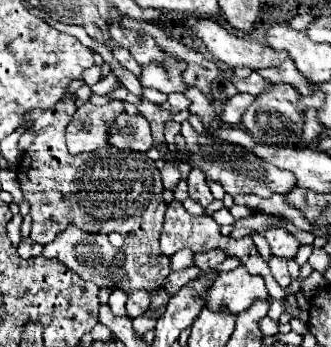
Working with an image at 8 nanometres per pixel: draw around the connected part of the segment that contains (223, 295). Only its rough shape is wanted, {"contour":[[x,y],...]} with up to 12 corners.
{"contour":[[245,266],[219,274],[203,294],[213,310],[239,314],[267,300],[265,280]]}

